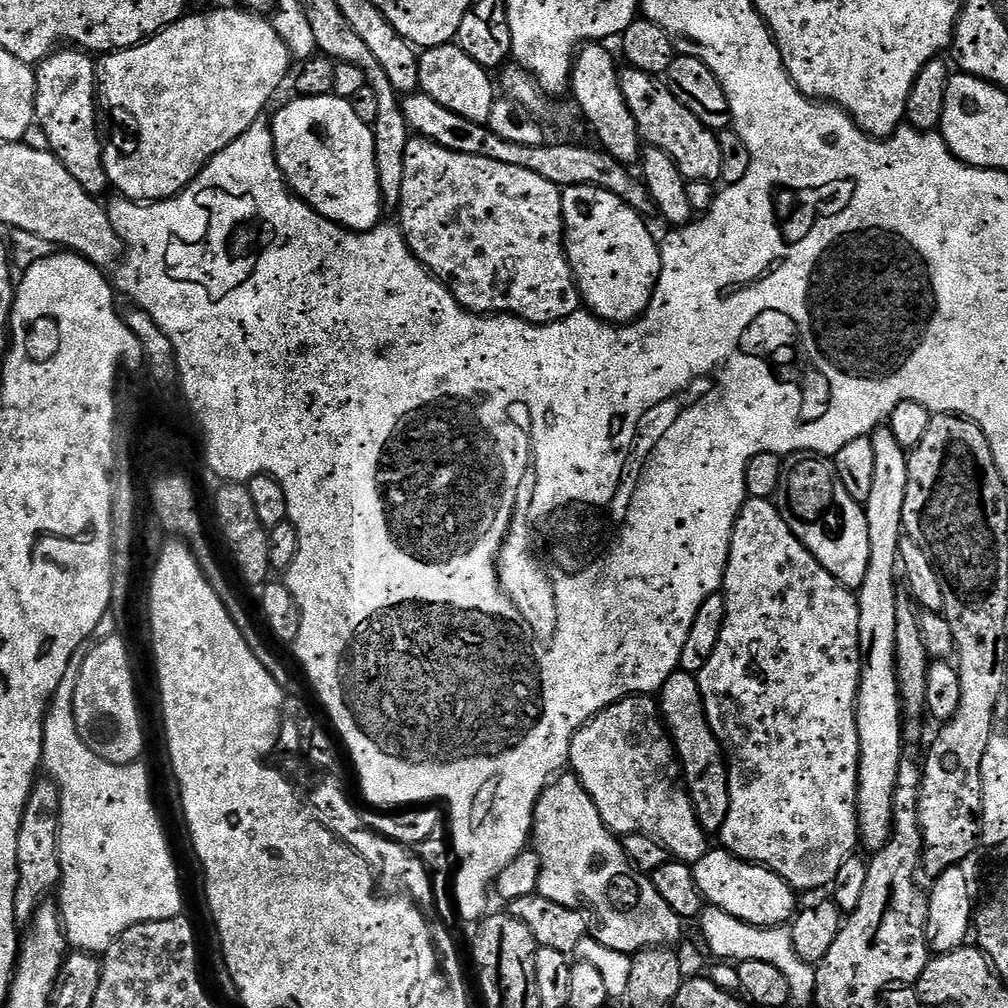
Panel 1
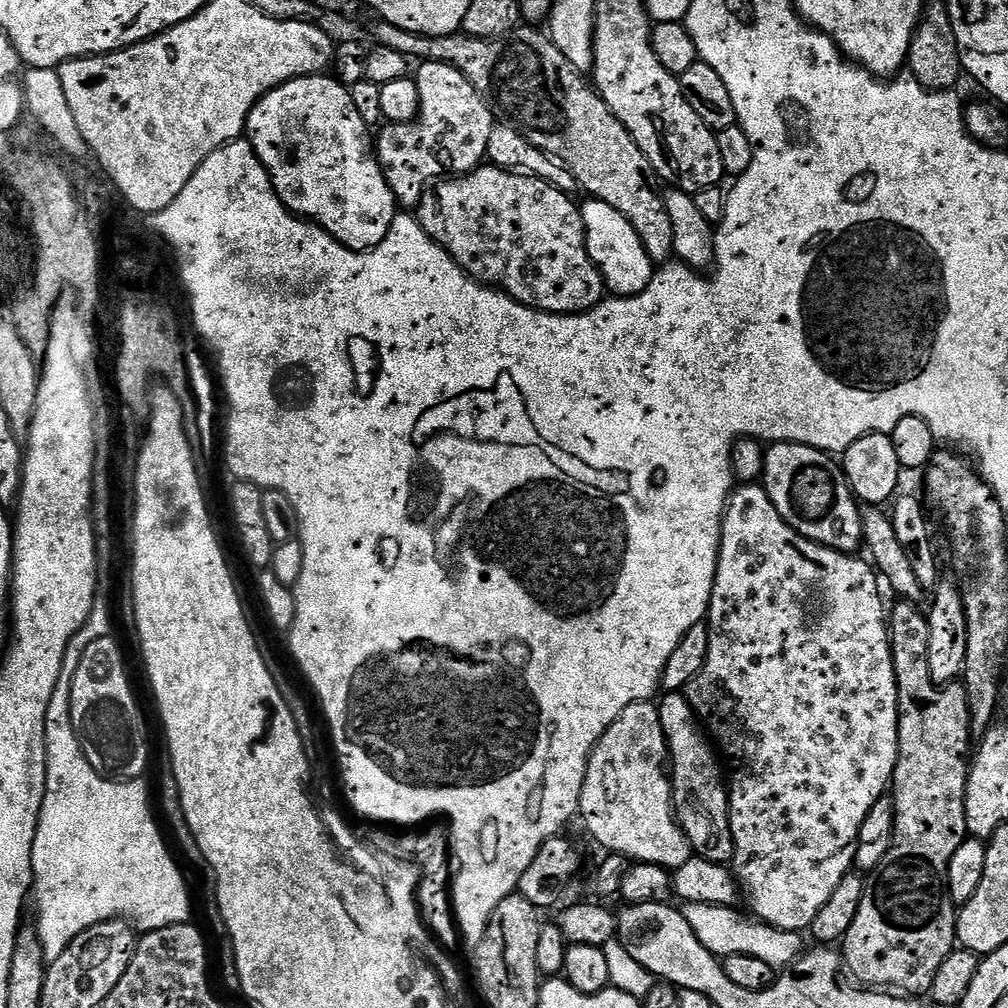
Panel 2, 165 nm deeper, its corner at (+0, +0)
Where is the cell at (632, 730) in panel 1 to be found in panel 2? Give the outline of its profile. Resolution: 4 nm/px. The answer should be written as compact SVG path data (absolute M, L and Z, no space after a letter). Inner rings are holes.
M646 700L626 706L626 710L618 714L618 718L594 746L580 795L579 819L584 819L589 834L605 848L605 853L622 856L632 862L657 864L669 870L680 868L693 859L693 850L686 834L680 829L680 823L676 821L676 810L672 807L672 781L666 767L668 763L668 740L662 730L659 707Z

